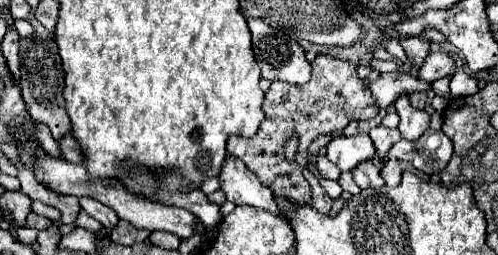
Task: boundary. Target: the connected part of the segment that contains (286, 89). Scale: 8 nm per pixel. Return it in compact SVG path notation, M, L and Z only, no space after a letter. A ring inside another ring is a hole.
M319 55L313 61L311 81L295 87L289 83L273 81L265 95L265 119L255 137L229 137L227 155L241 159L265 185L269 185L275 195L293 201L295 205L303 205L309 201L311 187L302 175L307 159L307 149L311 139L333 133L335 129L343 129L351 119L371 119L377 115L377 107L373 95L365 87L365 81L357 77L355 65L349 61L339 61L329 55ZM291 135L299 137L299 147L295 153L295 161L289 163L285 159L285 143Z

